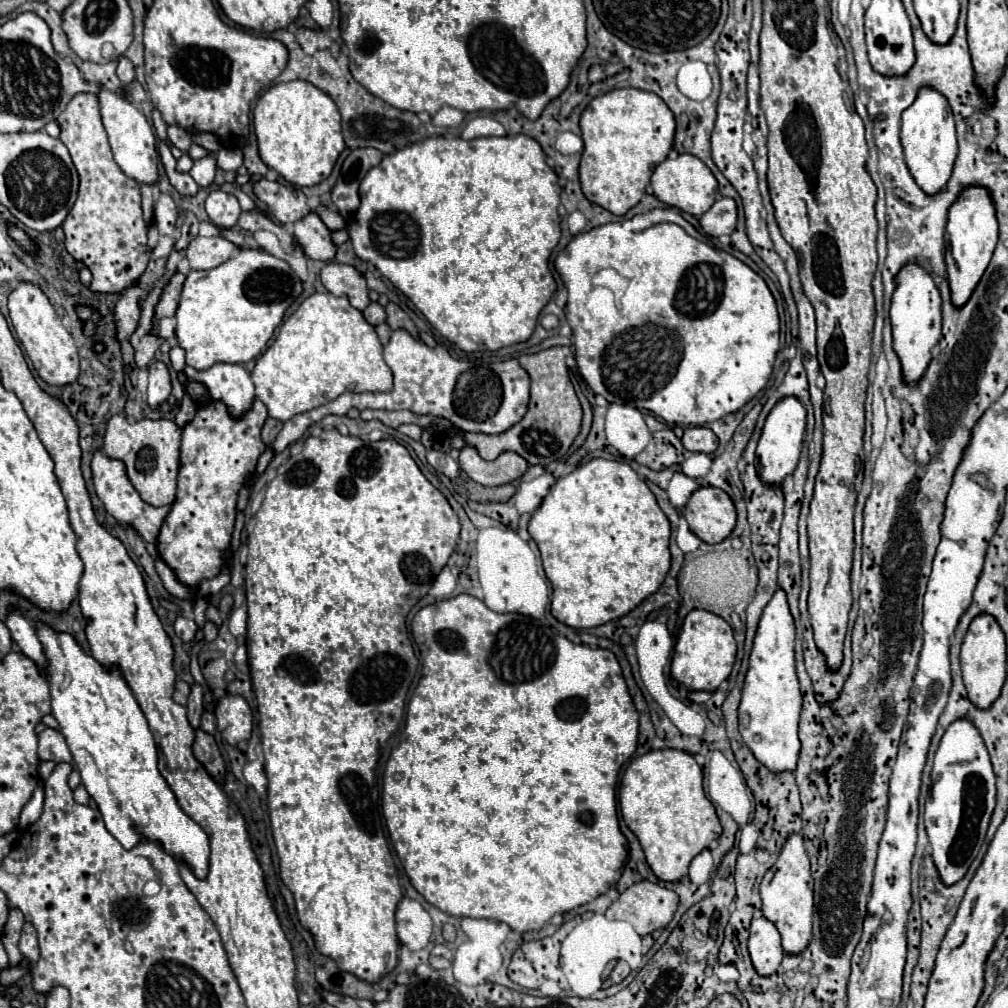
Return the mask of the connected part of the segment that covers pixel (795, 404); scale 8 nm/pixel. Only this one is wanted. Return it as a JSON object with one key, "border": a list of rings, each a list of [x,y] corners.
{"border":[[[786,397],[784,401],[774,405],[770,415],[766,417],[766,423],[756,447],[756,469],[764,485],[782,487],[784,479],[794,473],[802,451],[804,431],[806,431],[806,409],[804,405],[800,405],[800,401],[796,401],[796,397]]]}

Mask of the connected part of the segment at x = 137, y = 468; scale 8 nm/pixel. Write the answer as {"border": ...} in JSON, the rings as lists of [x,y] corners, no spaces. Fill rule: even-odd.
{"border":[[[114,415],[106,425],[104,435],[104,453],[110,459],[118,459],[126,467],[126,475],[140,497],[154,505],[170,505],[176,497],[176,477],[180,467],[180,437],[182,429],[168,419],[140,419],[136,423],[128,423],[124,415]]]}

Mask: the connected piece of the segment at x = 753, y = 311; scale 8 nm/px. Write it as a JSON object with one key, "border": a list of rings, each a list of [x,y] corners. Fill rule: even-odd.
{"border":[[[652,209],[644,215],[636,215],[631,219],[618,221],[618,223],[608,223],[608,225],[594,227],[586,233],[578,233],[560,251],[556,271],[560,273],[560,277],[562,277],[562,281],[568,289],[566,317],[568,317],[568,323],[572,327],[572,333],[574,333],[574,347],[576,347],[574,355],[576,355],[576,361],[578,361],[578,369],[580,369],[580,375],[584,377],[584,381],[588,383],[588,387],[594,393],[602,395],[608,403],[624,403],[624,405],[634,405],[636,409],[648,409],[654,415],[662,417],[666,423],[704,425],[704,423],[710,423],[710,421],[718,421],[720,417],[724,417],[728,413],[738,411],[742,405],[746,405],[768,383],[768,379],[772,375],[774,361],[776,361],[776,353],[778,353],[778,347],[780,347],[780,323],[778,323],[776,301],[774,301],[766,281],[758,273],[754,273],[746,263],[732,257],[730,253],[702,243],[702,239],[704,239],[704,235],[698,233],[678,211],[674,211],[674,209]],[[604,267],[614,267],[620,275],[630,279],[630,283],[628,283],[628,287],[626,287],[626,291],[620,299],[620,309],[616,307],[614,297],[598,297],[598,289],[594,289],[590,285],[594,273],[598,269],[604,269]]]}

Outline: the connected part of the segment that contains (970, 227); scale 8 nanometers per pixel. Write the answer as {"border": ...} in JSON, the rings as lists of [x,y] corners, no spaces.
{"border":[[[964,187],[958,193],[958,199],[948,209],[946,223],[946,265],[948,265],[948,281],[952,291],[952,301],[956,307],[962,307],[978,285],[988,261],[994,253],[998,241],[998,221],[996,209],[986,187]]]}

